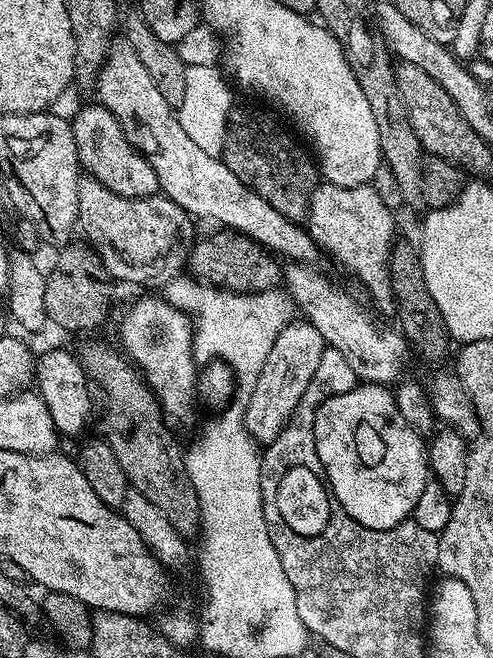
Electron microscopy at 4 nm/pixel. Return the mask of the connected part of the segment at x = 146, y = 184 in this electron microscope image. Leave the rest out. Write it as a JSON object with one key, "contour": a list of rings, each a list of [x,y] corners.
{"contour":[[[93,102],[78,109],[76,117],[71,117],[70,123],[80,166],[86,170],[87,175],[102,182],[102,186],[114,190],[114,194],[126,198],[145,200],[147,196],[155,196],[160,192],[154,166],[150,166],[148,159],[129,142],[118,118],[110,114],[110,110],[106,110],[103,104]]]}

